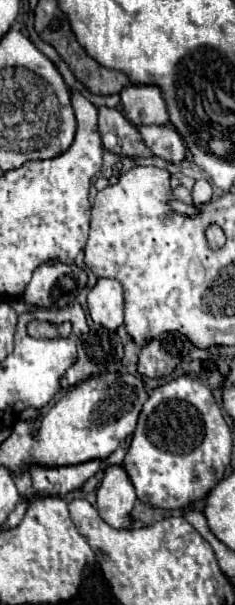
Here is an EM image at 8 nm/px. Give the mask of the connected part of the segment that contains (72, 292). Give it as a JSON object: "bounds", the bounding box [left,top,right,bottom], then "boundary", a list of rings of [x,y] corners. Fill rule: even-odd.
{"bounds":[23,264,87,310],"boundary":[[[41,264],[23,292],[23,302],[37,308],[63,310],[79,296],[87,284],[87,272],[75,264]],[[53,288],[53,292],[51,292]]]}

